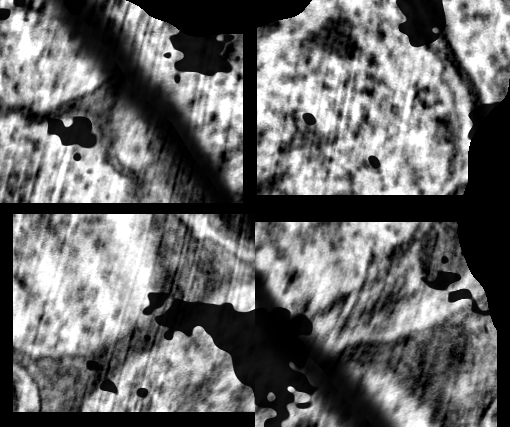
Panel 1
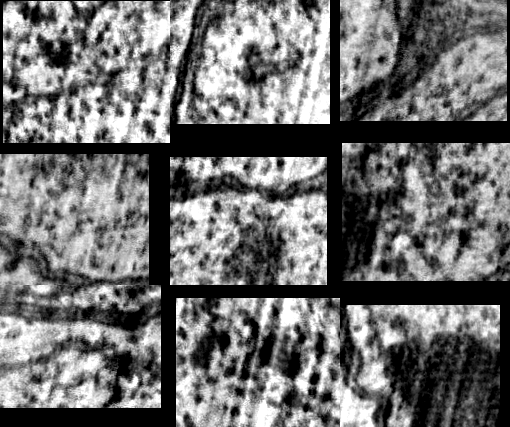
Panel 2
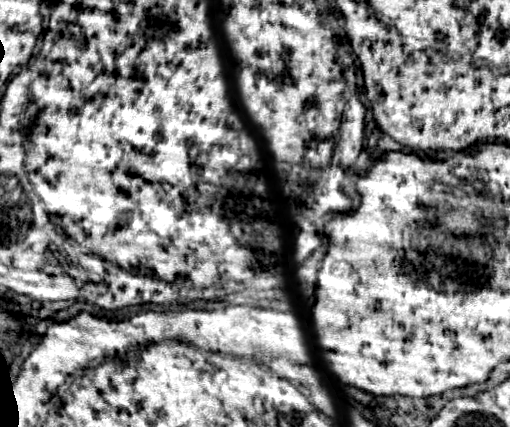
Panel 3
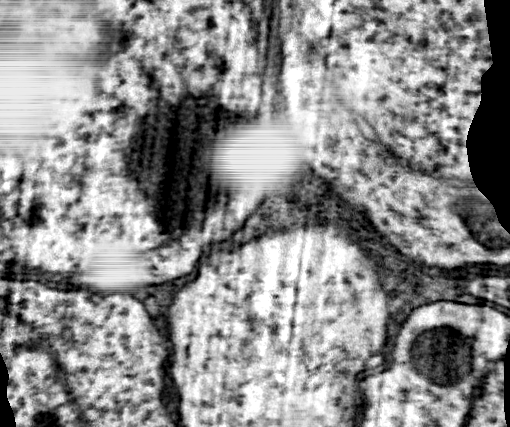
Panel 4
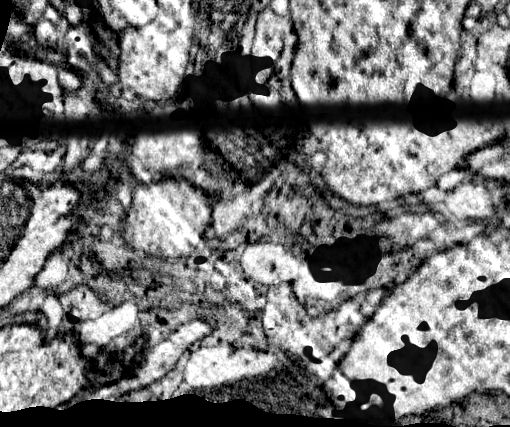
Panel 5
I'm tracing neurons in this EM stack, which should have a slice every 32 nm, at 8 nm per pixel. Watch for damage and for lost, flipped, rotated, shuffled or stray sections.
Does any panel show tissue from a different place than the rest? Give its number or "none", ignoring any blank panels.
5

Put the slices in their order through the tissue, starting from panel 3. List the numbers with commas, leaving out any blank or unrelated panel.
3, 2, 1, 4

